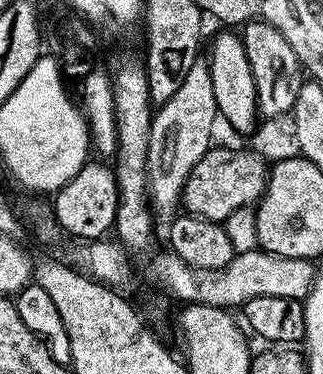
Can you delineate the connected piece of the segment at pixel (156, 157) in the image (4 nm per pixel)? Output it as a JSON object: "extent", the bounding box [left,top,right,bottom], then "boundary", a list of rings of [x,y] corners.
{"extent":[146,56,218,215],"boundary":[[[199,56],[188,70],[183,85],[168,98],[168,102],[159,105],[151,117],[146,187],[147,199],[155,215],[171,215],[177,211],[188,174],[213,145],[215,122],[218,122],[218,107],[210,63],[205,57]]]}

